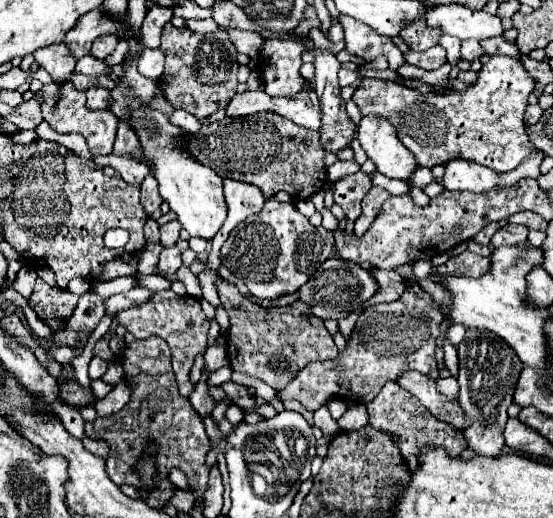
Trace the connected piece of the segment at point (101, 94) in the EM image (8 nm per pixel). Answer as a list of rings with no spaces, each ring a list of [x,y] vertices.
[[[90,87],[86,91],[86,97],[88,97],[86,107],[90,107],[90,109],[106,109],[108,101],[110,101],[108,89],[104,89],[104,87]]]

